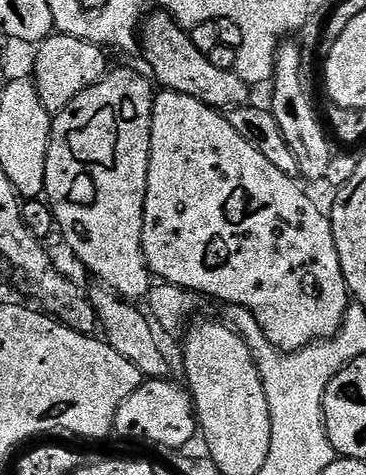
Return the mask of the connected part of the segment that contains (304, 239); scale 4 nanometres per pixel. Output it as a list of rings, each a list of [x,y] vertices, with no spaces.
[[[166,89],[154,96],[155,104],[151,110],[151,152],[149,153],[149,173],[147,174],[147,192],[145,192],[145,209],[143,210],[143,256],[152,276],[174,287],[184,287],[196,296],[208,295],[211,299],[220,299],[223,305],[249,309],[253,317],[257,317],[257,325],[269,337],[269,341],[279,351],[300,351],[311,343],[320,343],[323,339],[332,339],[339,332],[343,319],[347,316],[349,292],[345,273],[341,273],[341,257],[337,253],[337,245],[333,241],[331,220],[323,211],[295,184],[290,175],[281,173],[261,157],[261,153],[233,125],[229,125],[226,114],[222,110],[197,101],[197,97],[189,97],[185,93],[177,93]]]

